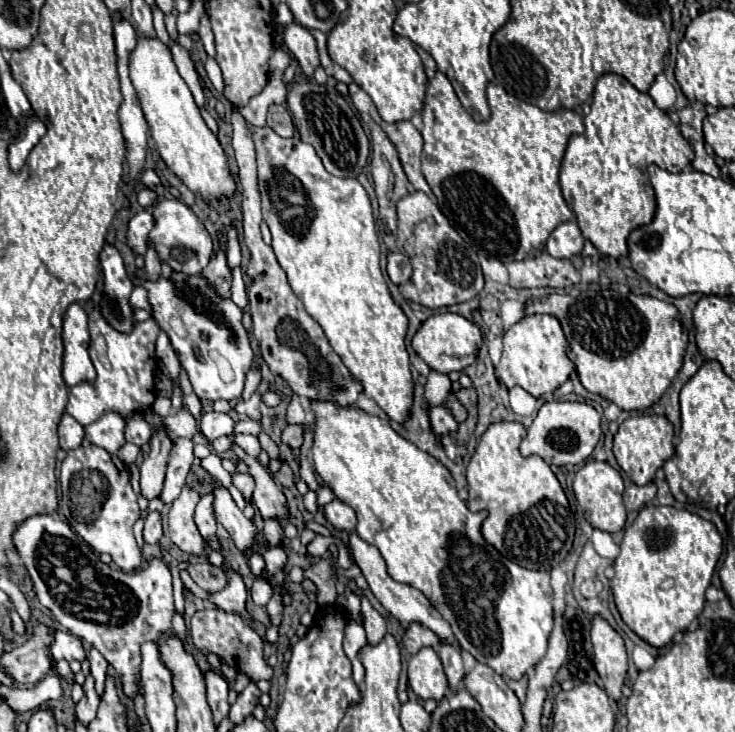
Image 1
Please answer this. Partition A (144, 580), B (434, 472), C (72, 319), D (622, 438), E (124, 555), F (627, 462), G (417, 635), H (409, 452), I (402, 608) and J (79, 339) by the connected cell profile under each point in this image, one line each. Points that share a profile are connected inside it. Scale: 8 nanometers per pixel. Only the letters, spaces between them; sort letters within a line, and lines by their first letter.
A
B H
C J
D F
E
G
I

